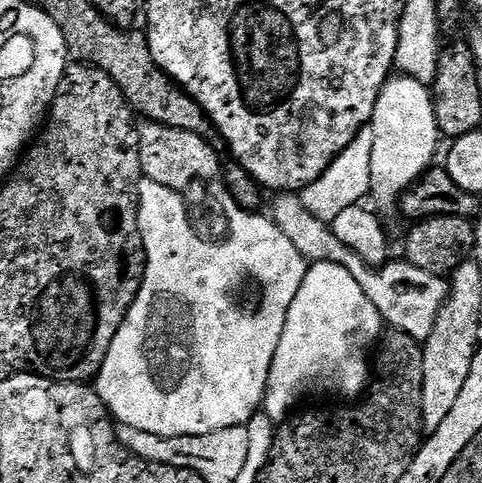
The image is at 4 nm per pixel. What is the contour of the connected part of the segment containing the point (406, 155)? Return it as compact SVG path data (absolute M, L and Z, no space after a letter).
M402 74L388 79L377 98L377 106L369 127L373 130L369 192L372 197L375 195L375 200L381 207L394 209L403 193L436 163L435 151L439 148L441 133L435 117L432 89Z

